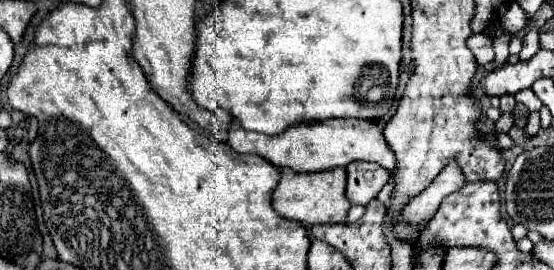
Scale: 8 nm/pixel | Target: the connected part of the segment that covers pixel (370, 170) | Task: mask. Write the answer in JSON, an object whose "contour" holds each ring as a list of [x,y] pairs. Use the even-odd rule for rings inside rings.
{"contour":[[[355,160],[345,166],[347,170],[347,188],[345,196],[351,204],[367,204],[371,198],[379,194],[379,190],[387,184],[389,172],[375,162]]]}

